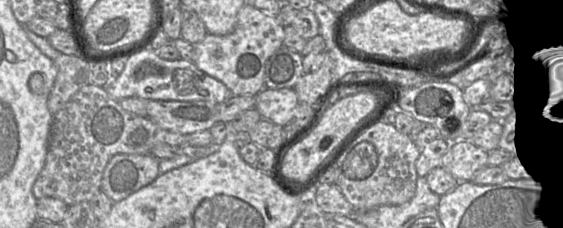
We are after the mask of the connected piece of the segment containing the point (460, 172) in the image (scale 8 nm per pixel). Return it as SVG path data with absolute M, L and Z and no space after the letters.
M458 140L444 154L440 167L460 182L469 182L478 170L487 166L487 153L470 141Z

